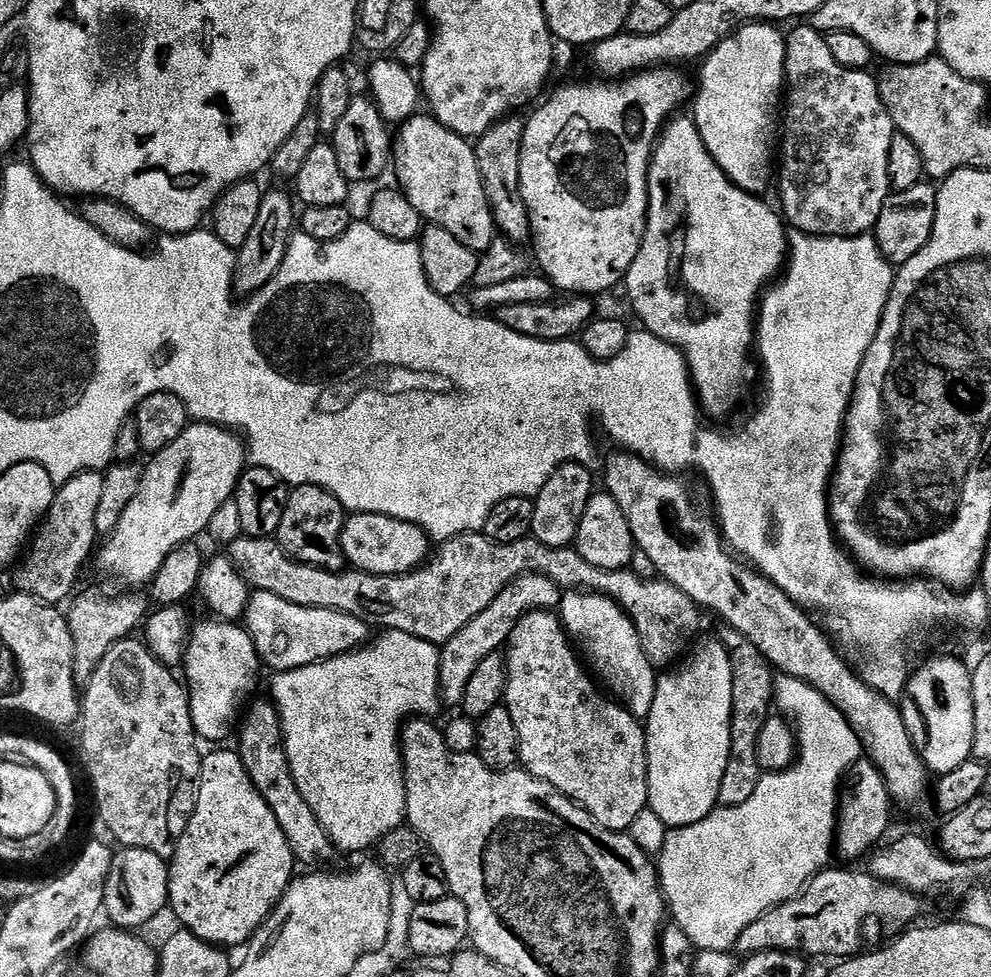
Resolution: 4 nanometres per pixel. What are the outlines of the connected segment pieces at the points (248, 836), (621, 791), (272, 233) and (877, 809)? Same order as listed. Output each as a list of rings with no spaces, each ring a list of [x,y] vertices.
[[[239,751],[212,752],[209,756],[207,753],[200,762],[200,782],[196,790],[194,814],[178,842],[176,853],[173,854],[168,869],[168,902],[170,912],[173,912],[184,923],[181,925],[187,931],[192,932],[198,938],[202,938],[206,942],[217,946],[227,946],[229,949],[236,948],[239,944],[246,943],[267,922],[268,916],[270,920],[270,917],[275,913],[280,900],[284,893],[288,891],[288,886],[294,879],[292,860],[294,860],[294,854],[286,842],[286,834],[282,834],[282,826],[278,826],[278,818],[274,818],[274,810],[270,810],[270,806],[266,806],[266,798],[262,798],[262,794],[258,794],[254,782],[250,782],[250,774],[246,774],[246,766],[242,766],[242,758]]]
[[[555,611],[527,612],[514,626],[506,645],[508,681],[503,705],[510,710],[510,718],[514,718],[514,726],[518,729],[519,763],[523,771],[550,782],[550,786],[587,810],[602,826],[615,832],[628,832],[634,818],[648,807],[646,728],[623,703],[607,695],[604,697],[596,689],[597,681],[584,673],[579,658]]]
[[[265,191],[262,206],[258,206],[258,219],[250,229],[246,242],[238,249],[234,256],[234,275],[232,286],[241,297],[247,298],[254,292],[260,292],[278,274],[278,266],[286,258],[286,250],[294,235],[294,225],[298,220],[297,209],[292,209],[293,197],[284,192]]]
[[[866,758],[848,769],[846,784],[838,805],[838,856],[844,860],[864,860],[884,840],[892,820],[894,801],[878,766]]]

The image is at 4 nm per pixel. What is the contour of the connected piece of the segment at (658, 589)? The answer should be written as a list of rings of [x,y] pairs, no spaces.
[[[465,532],[463,536],[455,536],[449,540],[443,541],[439,545],[440,548],[435,549],[434,554],[429,555],[428,559],[412,572],[407,572],[401,576],[383,576],[382,574],[370,574],[369,572],[357,572],[355,570],[341,570],[339,572],[331,572],[328,568],[319,568],[313,564],[300,564],[294,557],[288,556],[286,550],[279,542],[272,538],[254,538],[253,536],[245,536],[241,534],[234,543],[227,545],[226,554],[234,562],[234,566],[238,570],[238,574],[242,574],[242,578],[248,583],[249,589],[257,592],[269,592],[270,594],[278,594],[278,598],[286,598],[286,602],[294,602],[294,606],[306,606],[307,608],[321,608],[322,610],[338,610],[342,614],[350,614],[359,620],[365,620],[370,626],[377,624],[377,629],[380,630],[402,630],[402,634],[414,634],[414,638],[422,638],[426,642],[437,646],[443,646],[447,640],[454,638],[454,634],[458,634],[458,630],[462,630],[462,626],[466,626],[466,622],[470,622],[474,618],[478,618],[478,614],[482,614],[482,610],[486,610],[486,606],[490,606],[490,602],[494,602],[494,598],[498,598],[498,594],[502,594],[502,590],[508,584],[513,584],[518,577],[525,574],[535,574],[537,576],[545,576],[550,578],[562,590],[583,590],[586,592],[595,592],[602,596],[610,597],[615,604],[634,622],[634,626],[638,630],[638,638],[642,642],[642,650],[646,654],[646,658],[652,663],[653,668],[657,670],[667,670],[677,663],[691,649],[694,641],[697,639],[698,633],[696,631],[700,628],[701,609],[697,607],[696,603],[687,596],[682,594],[682,590],[678,590],[678,586],[669,584],[663,578],[644,579],[638,573],[619,568],[618,570],[598,570],[598,566],[590,566],[590,562],[586,562],[586,558],[582,558],[582,554],[576,552],[575,547],[569,546],[567,548],[551,548],[542,542],[531,538],[523,540],[515,540],[509,544],[498,544],[494,540],[488,539],[487,536],[480,532]]]

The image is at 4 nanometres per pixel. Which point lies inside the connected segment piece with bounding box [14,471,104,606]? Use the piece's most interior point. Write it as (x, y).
(56, 554)

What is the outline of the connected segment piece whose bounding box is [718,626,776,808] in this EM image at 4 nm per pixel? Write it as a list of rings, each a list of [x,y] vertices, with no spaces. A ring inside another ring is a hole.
[[[724,626],[718,638],[728,648],[732,660],[732,717],[730,718],[730,758],[722,774],[722,786],[718,786],[718,804],[722,808],[737,808],[758,790],[762,775],[758,742],[768,717],[774,708],[776,676],[768,659],[738,630]]]

